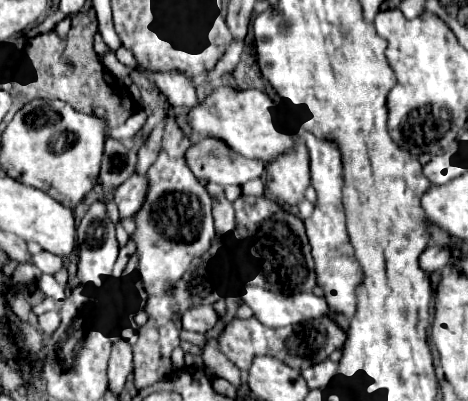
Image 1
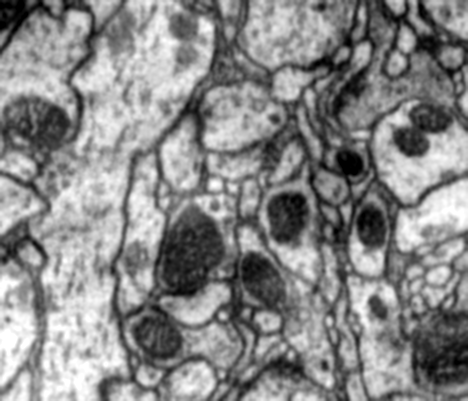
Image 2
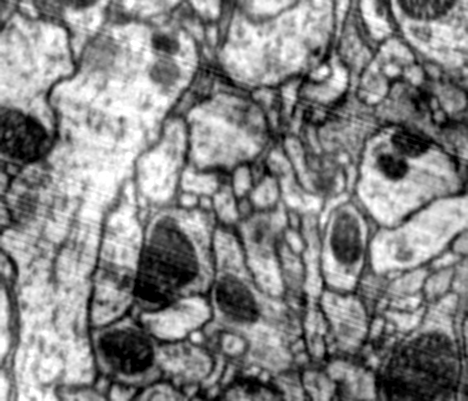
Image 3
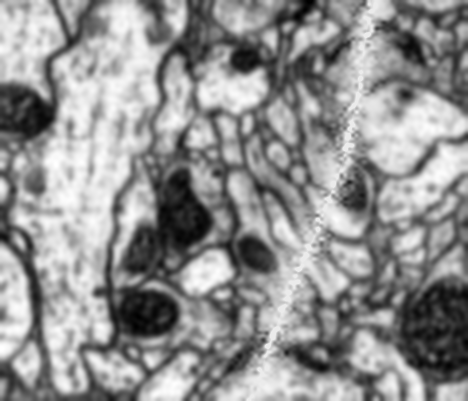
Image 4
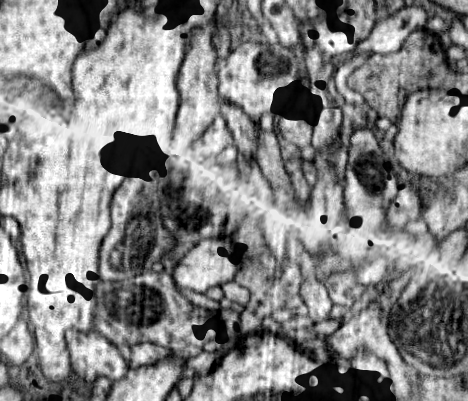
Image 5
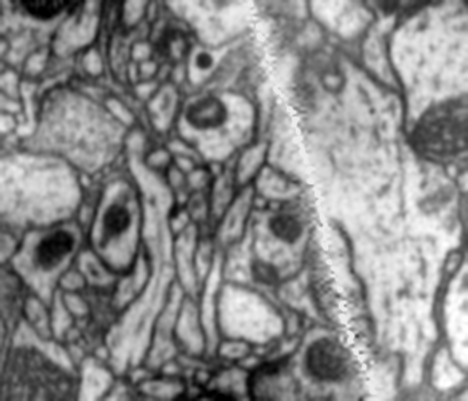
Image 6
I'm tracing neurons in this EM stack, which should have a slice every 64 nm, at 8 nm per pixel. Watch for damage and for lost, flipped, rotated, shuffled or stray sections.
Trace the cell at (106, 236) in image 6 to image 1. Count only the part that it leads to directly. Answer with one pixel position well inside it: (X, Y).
(98, 245)

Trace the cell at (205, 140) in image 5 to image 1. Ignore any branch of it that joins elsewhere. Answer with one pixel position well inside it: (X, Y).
(210, 159)

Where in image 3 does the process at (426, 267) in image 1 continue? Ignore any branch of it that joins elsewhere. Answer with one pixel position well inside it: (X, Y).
(0, 262)

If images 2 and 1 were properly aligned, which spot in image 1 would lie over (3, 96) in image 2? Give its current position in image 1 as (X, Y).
(464, 96)

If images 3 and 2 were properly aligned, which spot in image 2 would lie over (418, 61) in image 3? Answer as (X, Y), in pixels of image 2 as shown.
(439, 37)

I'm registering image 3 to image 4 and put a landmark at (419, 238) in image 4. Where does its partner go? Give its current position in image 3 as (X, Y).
(408, 289)

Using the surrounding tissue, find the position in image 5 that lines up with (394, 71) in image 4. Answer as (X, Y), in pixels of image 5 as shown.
(421, 71)

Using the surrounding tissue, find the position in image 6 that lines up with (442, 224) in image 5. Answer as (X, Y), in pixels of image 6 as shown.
(43, 279)

